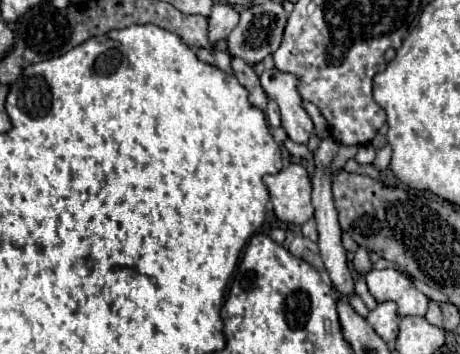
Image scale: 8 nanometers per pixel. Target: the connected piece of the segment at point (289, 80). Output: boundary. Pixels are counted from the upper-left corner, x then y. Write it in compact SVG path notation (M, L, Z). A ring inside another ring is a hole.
M270 69L260 75L260 81L268 99L274 99L278 103L282 127L286 129L288 137L296 143L306 145L308 137L314 131L314 125L302 107L302 97L298 93L298 77L292 73L282 73L278 69Z

